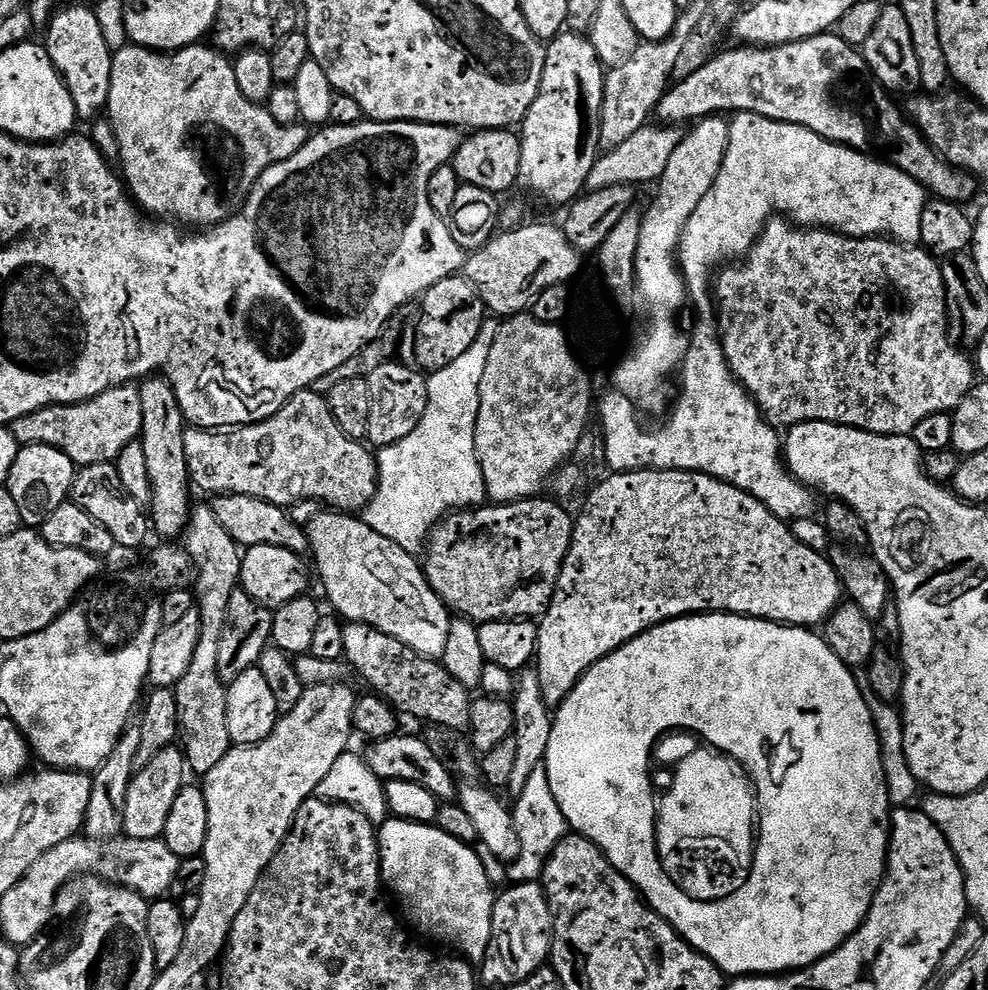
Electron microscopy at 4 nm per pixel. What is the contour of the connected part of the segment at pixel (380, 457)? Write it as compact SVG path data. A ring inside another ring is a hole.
M484 323L474 346L470 346L470 350L462 354L462 358L454 358L450 366L442 366L442 370L427 377L428 401L425 402L424 408L422 407L416 428L410 430L406 438L383 445L376 456L376 465L380 468L380 482L376 486L370 506L362 513L362 519L366 526L370 526L370 530L378 530L382 538L390 538L390 542L402 546L402 550L419 553L419 548L421 551L425 547L432 529L449 513L453 510L471 510L485 503L488 491L476 453L476 423L482 374L486 374L486 362L494 346L496 329L495 323Z

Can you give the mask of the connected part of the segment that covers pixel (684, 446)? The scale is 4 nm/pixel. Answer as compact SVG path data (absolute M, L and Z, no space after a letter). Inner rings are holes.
M708 302L700 312L700 321L697 322L696 329L690 332L688 354L678 372L678 399L670 412L672 421L666 428L660 428L652 433L644 430L639 418L636 417L636 405L619 394L604 396L601 400L599 397L598 416L600 412L600 428L604 431L604 460L613 473L644 469L702 472L740 487L747 494L760 499L779 520L793 522L813 518L817 515L817 493L811 488L804 487L786 470L782 459L782 440L777 429L761 416L760 409L756 407L748 391L728 368L728 359L724 357L724 348L720 344L718 318L715 312L715 305Z

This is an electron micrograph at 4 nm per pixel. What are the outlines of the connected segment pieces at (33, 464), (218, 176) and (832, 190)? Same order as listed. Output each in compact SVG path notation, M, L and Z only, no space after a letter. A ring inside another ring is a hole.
M25 444L21 447L20 453L14 458L6 487L18 506L20 522L25 529L39 530L46 518L58 510L58 506L69 503L77 471L76 463L54 446Z
M203 43L192 44L189 48L181 48L180 51L171 54L153 52L151 48L137 48L135 46L125 46L119 49L112 57L110 98L106 109L106 118L114 126L114 134L118 134L118 146L120 147L118 164L119 167L124 167L122 180L130 193L131 199L145 213L156 218L167 218L180 226L189 224L192 227L189 229L192 230L214 228L236 215L243 208L244 203L248 201L248 195L251 194L252 187L256 185L258 178L262 178L264 171L270 166L281 164L286 158L298 154L298 150L302 150L302 146L308 141L310 135L309 129L300 124L279 124L274 122L274 118L270 118L265 105L254 104L245 98L242 90L238 90L238 82L234 78L233 61L215 47L204 47Z
M738 112L730 120L728 153L722 170L718 170L718 178L714 186L710 186L710 194L698 202L698 210L690 214L690 222L686 222L684 227L678 267L689 289L711 289L717 269L743 261L763 234L769 220L777 214L805 230L822 228L853 238L888 237L901 244L916 246L920 244L925 203L923 186L892 164L863 152L855 152L845 144L830 142L809 128L762 118L753 112Z

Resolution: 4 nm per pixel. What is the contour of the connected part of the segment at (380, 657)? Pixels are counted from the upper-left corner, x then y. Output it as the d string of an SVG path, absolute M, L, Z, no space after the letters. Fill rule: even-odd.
M344 624L342 630L344 659L352 665L353 673L369 684L371 691L383 696L397 713L425 720L425 725L448 728L463 733L471 722L473 697L470 689L458 678L450 678L439 659L418 654L410 646L382 634L369 624Z

